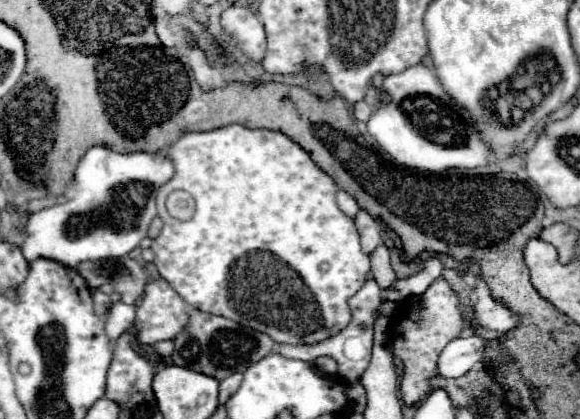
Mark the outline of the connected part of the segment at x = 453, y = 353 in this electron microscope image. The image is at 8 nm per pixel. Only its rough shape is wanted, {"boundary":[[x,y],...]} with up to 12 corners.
{"boundary":[[479,335],[453,339],[439,355],[439,377],[461,377],[485,357]]}

